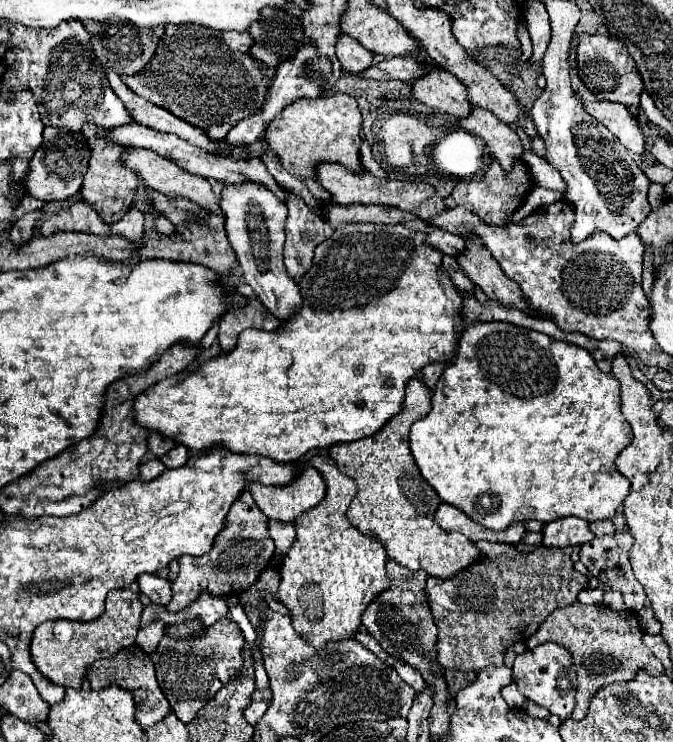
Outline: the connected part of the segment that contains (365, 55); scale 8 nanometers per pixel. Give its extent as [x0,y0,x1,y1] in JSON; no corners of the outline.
[336,36,372,76]

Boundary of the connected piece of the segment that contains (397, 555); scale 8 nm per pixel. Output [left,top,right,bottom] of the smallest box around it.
[328,378,482,580]

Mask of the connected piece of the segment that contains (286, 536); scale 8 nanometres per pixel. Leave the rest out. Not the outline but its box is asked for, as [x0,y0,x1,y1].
[270,522,296,568]

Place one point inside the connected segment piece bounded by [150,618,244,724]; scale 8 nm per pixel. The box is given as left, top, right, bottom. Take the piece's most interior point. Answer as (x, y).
(190, 671)

